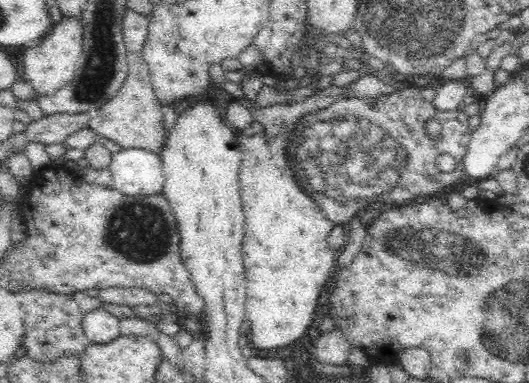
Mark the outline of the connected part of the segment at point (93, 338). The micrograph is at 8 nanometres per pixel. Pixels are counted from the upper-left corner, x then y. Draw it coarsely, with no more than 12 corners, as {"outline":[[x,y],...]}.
{"outline":[[101,307],[83,314],[91,344],[121,335],[119,319]]}

